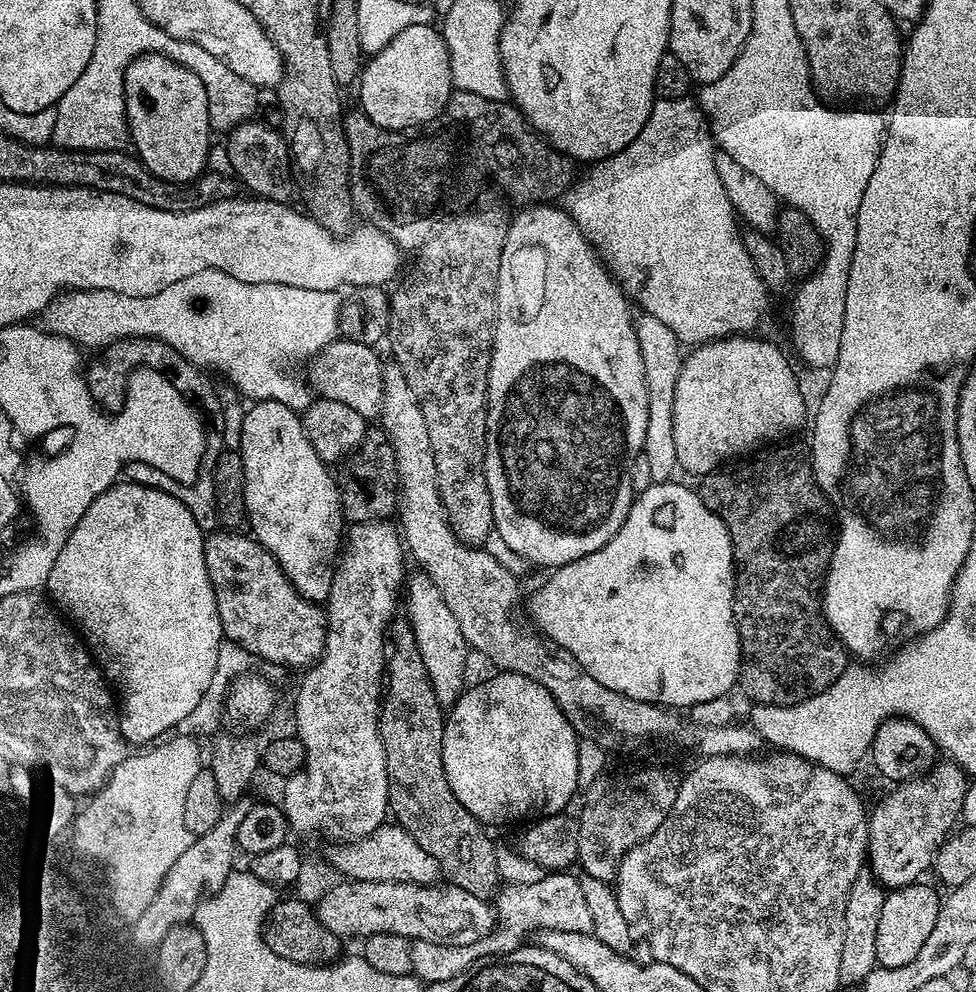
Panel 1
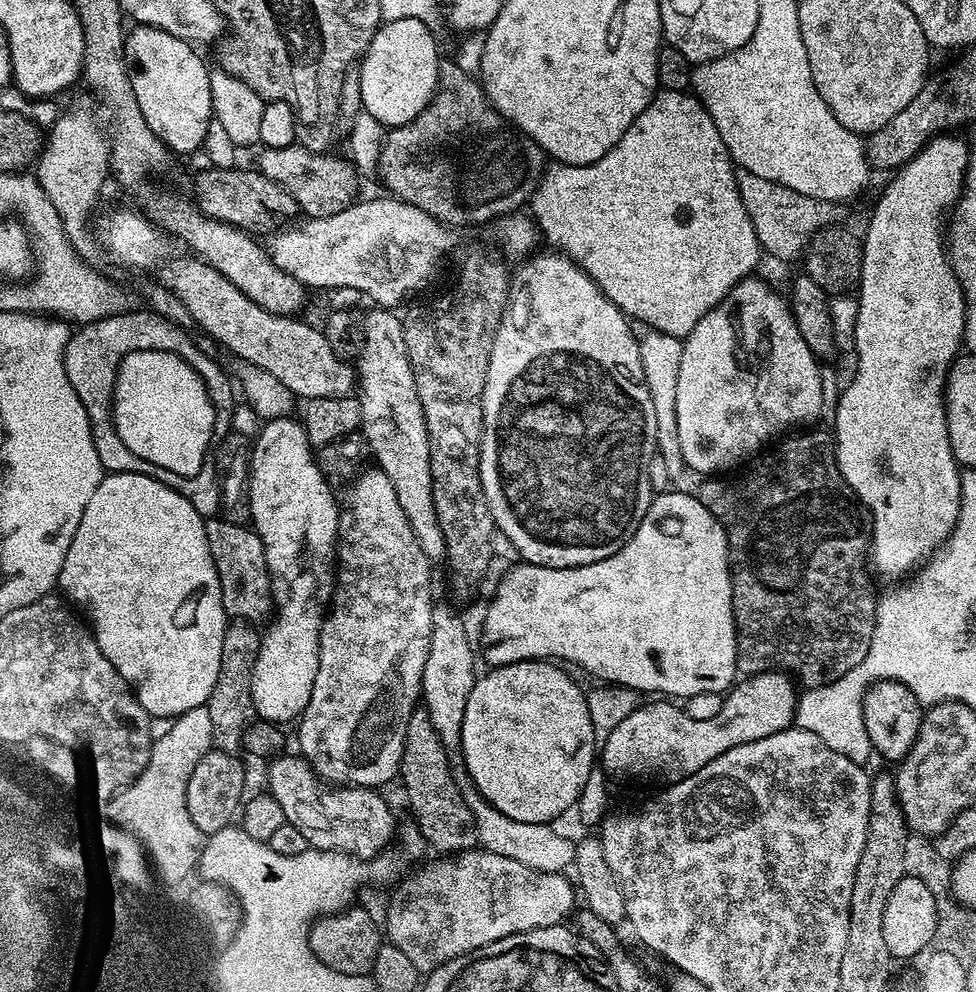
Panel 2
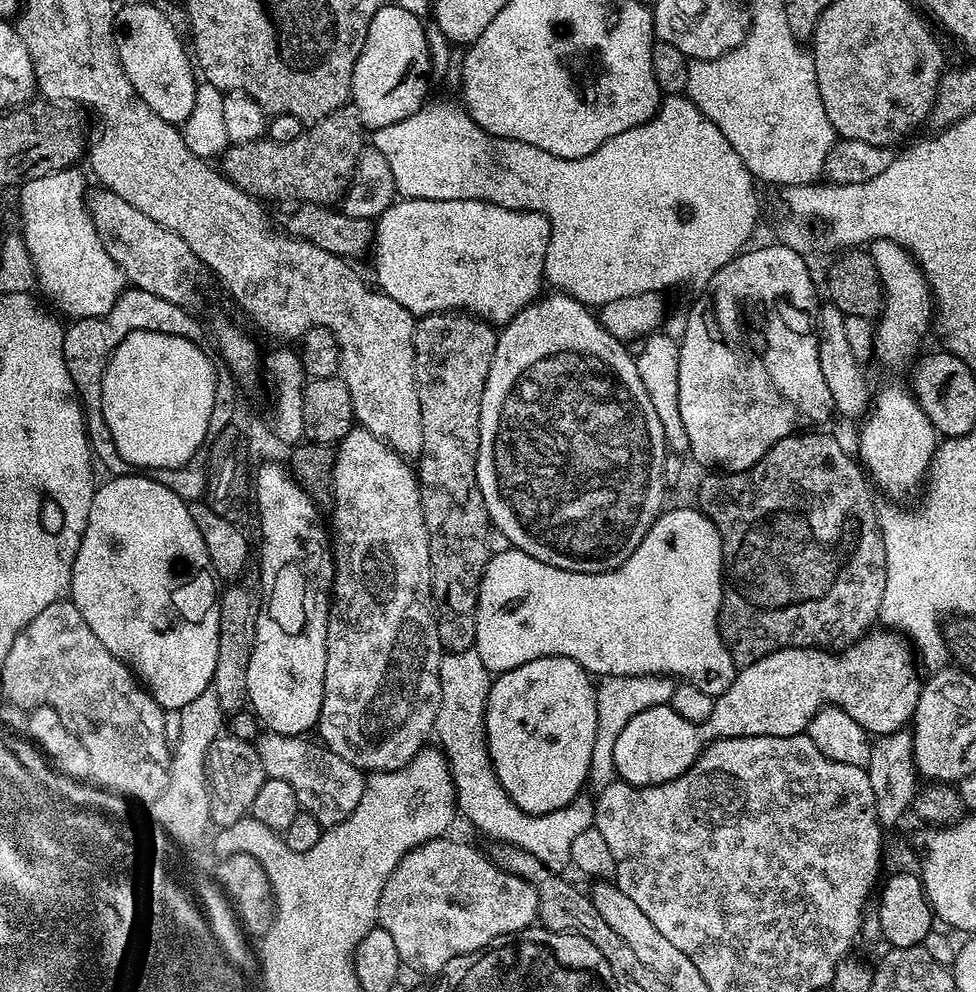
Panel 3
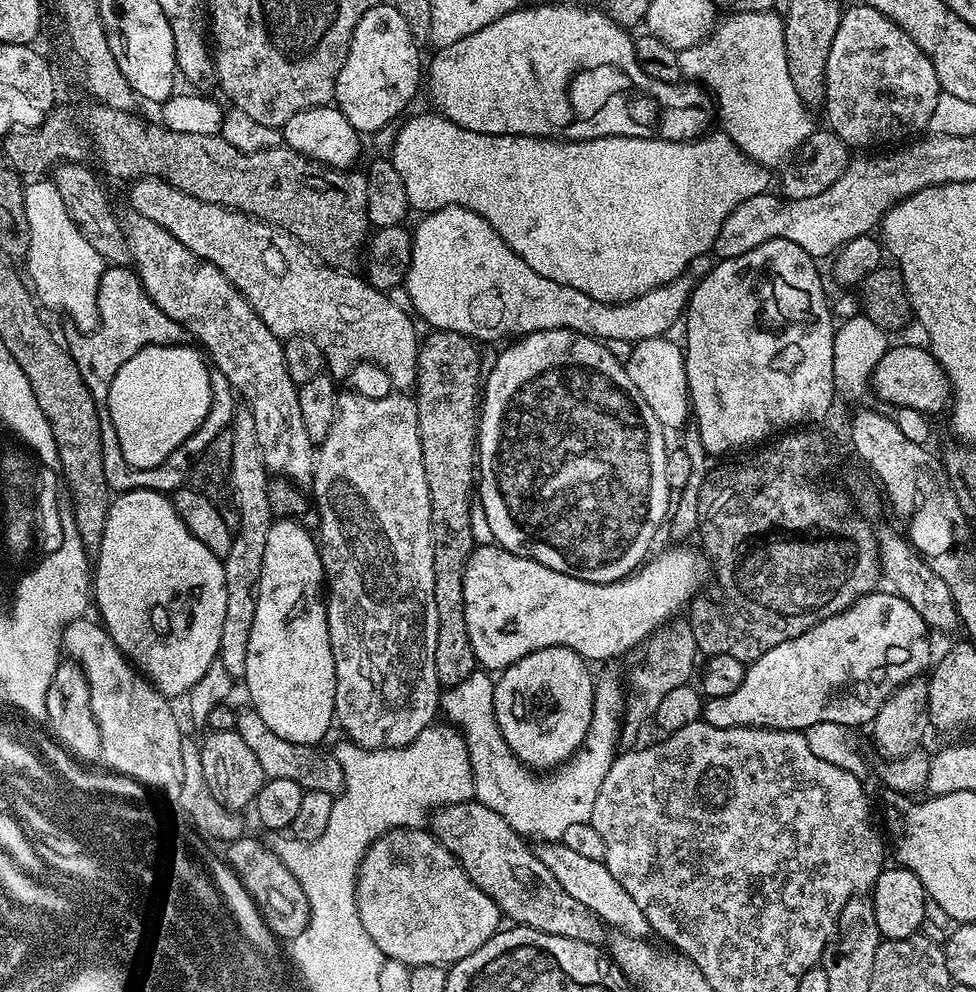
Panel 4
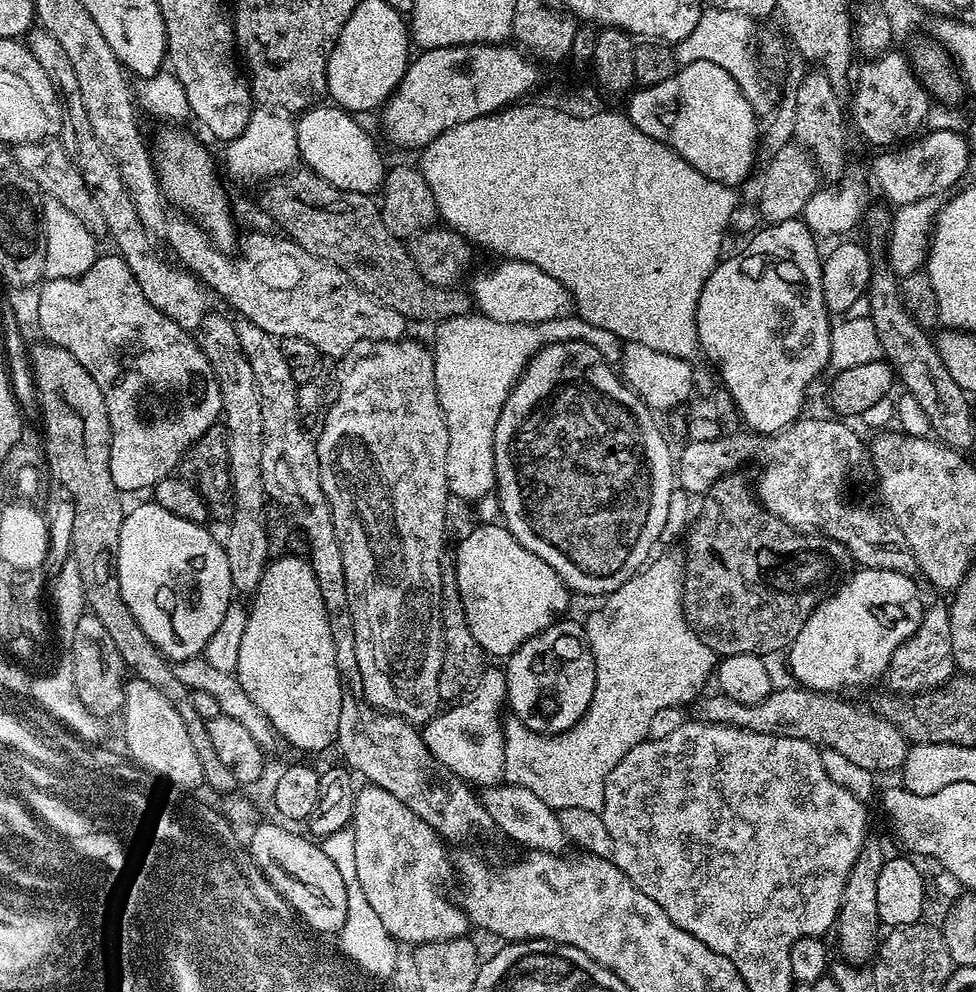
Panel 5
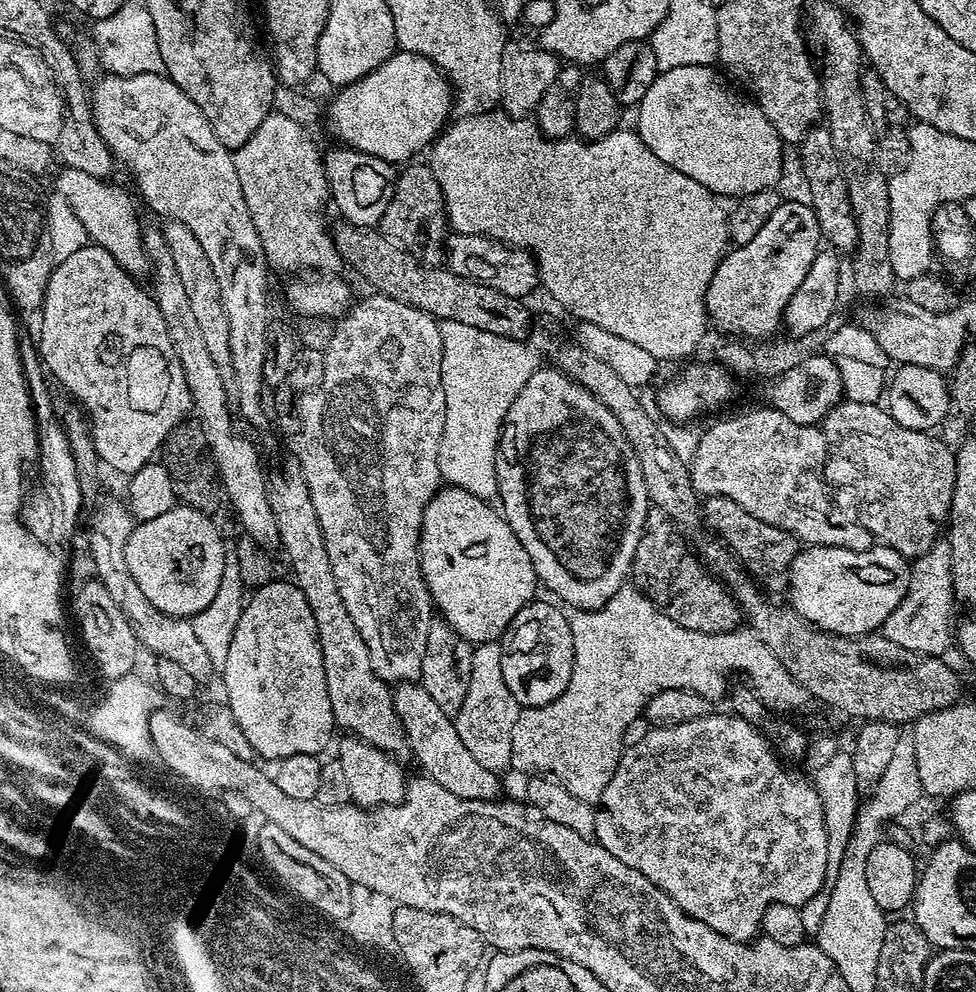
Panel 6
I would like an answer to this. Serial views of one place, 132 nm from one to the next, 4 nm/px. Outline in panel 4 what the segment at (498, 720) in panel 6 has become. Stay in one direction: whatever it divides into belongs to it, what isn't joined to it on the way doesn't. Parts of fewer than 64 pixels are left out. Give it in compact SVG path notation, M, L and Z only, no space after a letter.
M448 722L440 723L433 723L432 727L422 730L422 734L404 748L361 748L351 742L343 742L334 748L336 761L344 767L345 787L333 799L332 809L338 810L342 818L364 826L364 832L384 836L395 828L410 828L414 822L427 821L437 808L469 803L476 795L476 775L472 771L468 743L459 728Z

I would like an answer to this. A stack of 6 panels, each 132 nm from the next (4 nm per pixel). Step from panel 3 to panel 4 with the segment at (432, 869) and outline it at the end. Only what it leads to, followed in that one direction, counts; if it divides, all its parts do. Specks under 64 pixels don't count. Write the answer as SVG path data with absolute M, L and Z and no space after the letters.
M423 827L395 828L368 848L356 882L356 906L367 935L376 939L375 947L387 959L402 960L411 966L451 966L474 954L495 932L501 931L502 913L494 898L468 876L459 857L431 831L420 828Z

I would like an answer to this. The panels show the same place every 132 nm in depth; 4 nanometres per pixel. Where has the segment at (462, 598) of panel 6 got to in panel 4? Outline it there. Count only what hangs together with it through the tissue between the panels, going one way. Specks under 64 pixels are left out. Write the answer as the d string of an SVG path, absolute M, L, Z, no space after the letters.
M497 543L479 545L473 551L466 568L466 574L464 575L464 613L466 614L468 633L474 646L477 665L484 670L493 670L492 668L496 668L495 670L503 670L509 668L514 662L526 658L526 654L534 654L538 650L553 648L554 646L572 648L578 655L584 657L589 662L595 662L595 660L612 660L615 656L620 656L623 652L630 651L631 648L640 648L657 629L663 627L673 617L679 617L691 605L692 601L701 595L700 587L707 580L710 580L710 561L699 547L672 547L676 548L668 548L665 552L658 553L656 557L653 555L647 563L637 568L633 575L626 576L622 580L615 580L609 584L599 584L598 582L586 582L582 578L574 578L570 574L562 574L558 570L550 570L550 566L542 566L542 562L532 560L528 556L515 556L513 552L507 552L505 548L500 547Z

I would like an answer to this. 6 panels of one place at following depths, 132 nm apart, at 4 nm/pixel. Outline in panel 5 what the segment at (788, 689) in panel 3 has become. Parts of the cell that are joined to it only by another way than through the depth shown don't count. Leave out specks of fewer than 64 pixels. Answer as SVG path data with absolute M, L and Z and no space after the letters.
M860 568L854 572L833 596L825 595L821 599L787 649L788 668L799 687L829 694L848 694L851 688L864 688L887 673L891 656L919 628L926 604L920 601L920 588L912 576L877 568Z

